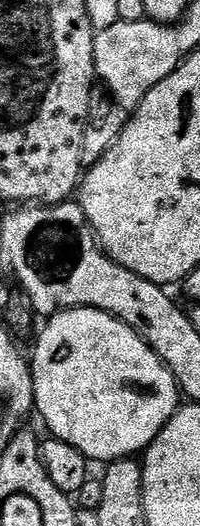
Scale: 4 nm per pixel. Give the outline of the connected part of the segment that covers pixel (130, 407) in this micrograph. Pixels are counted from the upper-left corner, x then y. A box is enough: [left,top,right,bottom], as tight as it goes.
[32,308,180,464]

